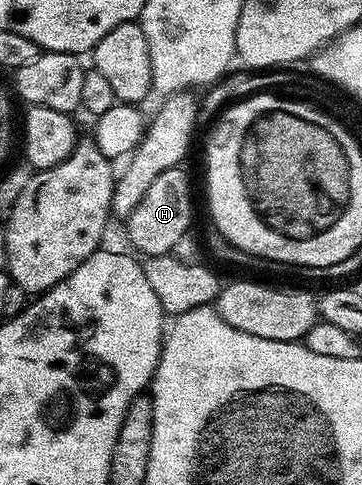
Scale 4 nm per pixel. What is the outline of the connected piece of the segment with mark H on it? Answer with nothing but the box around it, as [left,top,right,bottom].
[127,168,193,256]

